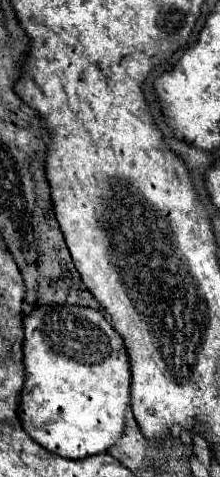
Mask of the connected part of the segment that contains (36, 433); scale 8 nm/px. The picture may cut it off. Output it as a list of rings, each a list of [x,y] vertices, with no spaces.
[[[39,306],[25,316],[25,386],[21,392],[19,418],[25,432],[43,448],[63,458],[79,460],[107,452],[125,430],[125,410],[131,400],[131,366],[123,338],[97,310],[83,306]]]

